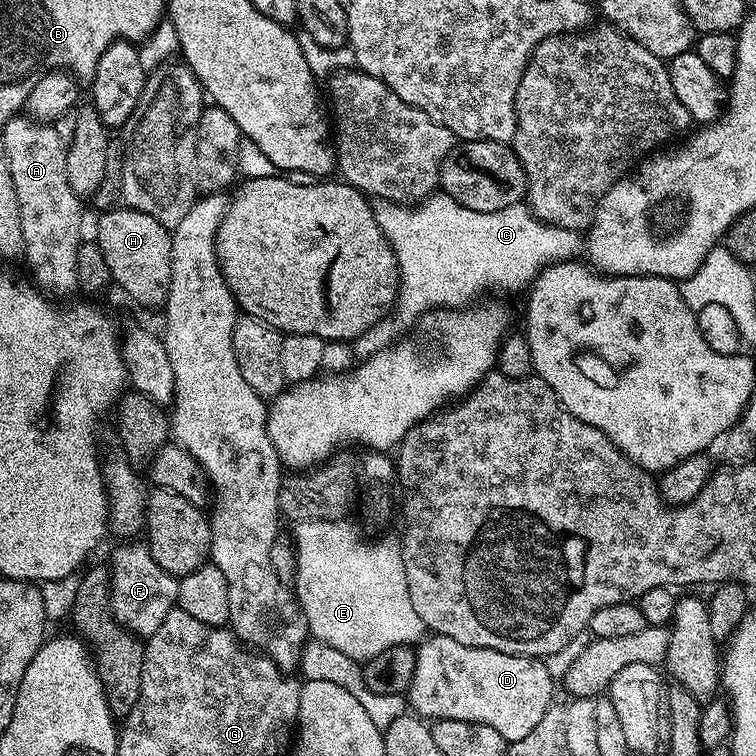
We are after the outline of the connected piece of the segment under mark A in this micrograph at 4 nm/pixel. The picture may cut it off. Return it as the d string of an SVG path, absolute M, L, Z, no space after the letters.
M17 114L5 122L2 138L6 142L10 178L14 178L14 194L18 194L24 239L22 256L28 259L31 279L45 293L67 297L67 292L77 291L74 261L82 242L80 223L84 216L80 213L81 197L70 190L70 178L66 178L66 146L51 123L34 120L27 114Z

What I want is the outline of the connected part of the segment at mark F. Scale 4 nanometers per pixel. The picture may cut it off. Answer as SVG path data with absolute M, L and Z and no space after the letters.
M120 542L112 552L110 567L112 582L109 584L110 606L114 618L122 626L126 626L134 635L147 638L166 622L166 614L177 607L180 582L171 576L151 556L151 550L144 542Z

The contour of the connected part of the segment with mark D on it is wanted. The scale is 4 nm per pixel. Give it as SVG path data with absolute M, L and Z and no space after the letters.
M429 635L419 641L416 648L414 678L410 682L406 699L411 711L428 722L437 720L461 720L494 726L505 742L526 738L542 719L542 714L554 703L552 696L554 677L548 673L543 659L534 656L511 656L498 650L486 650L474 646L462 646L454 638Z

